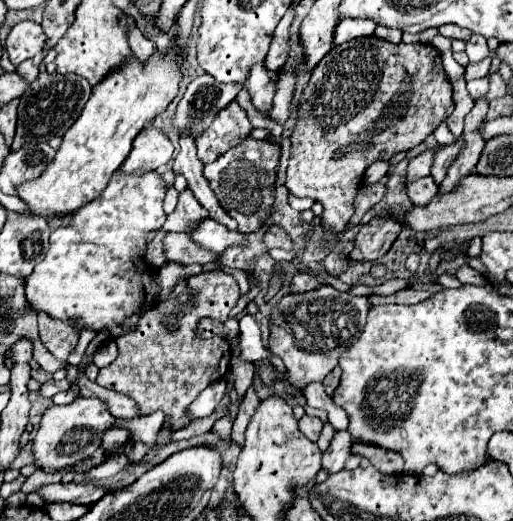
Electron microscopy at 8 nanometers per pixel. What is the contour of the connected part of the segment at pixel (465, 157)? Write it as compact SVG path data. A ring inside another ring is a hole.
M480 97L480 99L474 101L474 109L466 115L464 133L462 133L464 147L460 149L456 161L452 161L452 165L448 167L448 175L440 183L440 191L438 193L452 191L462 177L466 177L466 175L470 175L470 171L474 171L474 167L476 167L476 163L480 159L480 153L484 149L484 143L486 143L484 137L480 137L480 125L486 119L488 105L490 105L488 99Z

